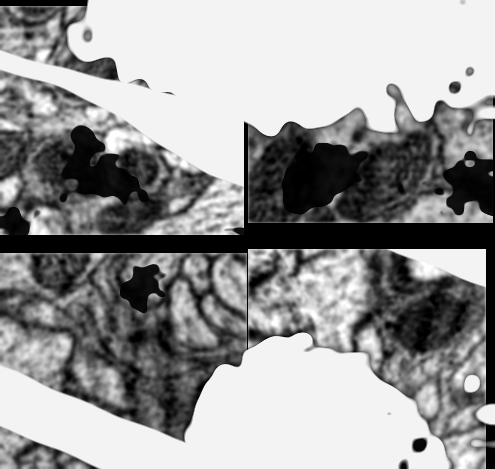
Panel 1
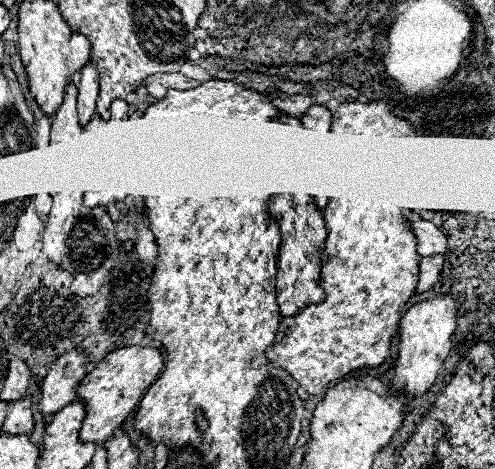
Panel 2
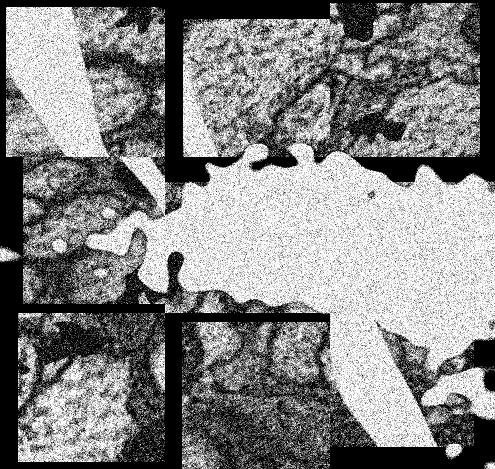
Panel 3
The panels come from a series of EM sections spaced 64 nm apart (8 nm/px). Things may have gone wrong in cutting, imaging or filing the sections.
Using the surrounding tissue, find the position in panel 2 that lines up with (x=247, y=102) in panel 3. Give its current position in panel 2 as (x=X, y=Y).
(x=248, y=308)

